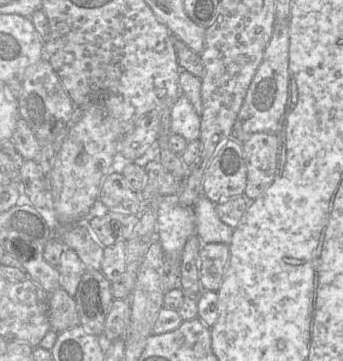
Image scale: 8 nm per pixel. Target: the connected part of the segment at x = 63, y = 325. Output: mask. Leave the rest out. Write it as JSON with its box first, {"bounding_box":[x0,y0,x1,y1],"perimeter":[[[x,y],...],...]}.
{"bounding_box":[49,288,80,333],"perimeter":[[[62,288],[49,295],[49,323],[56,333],[80,325],[75,300]]]}

